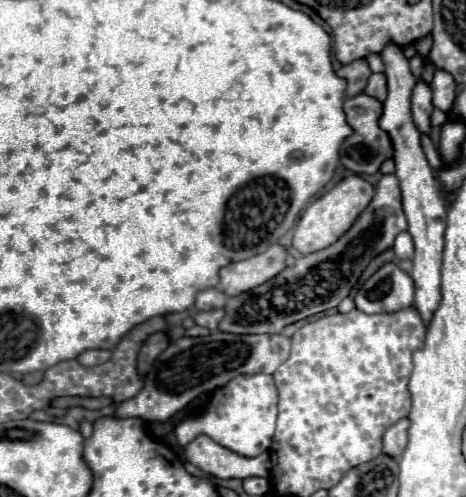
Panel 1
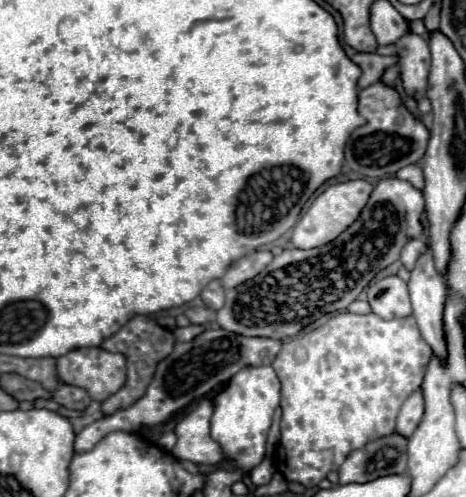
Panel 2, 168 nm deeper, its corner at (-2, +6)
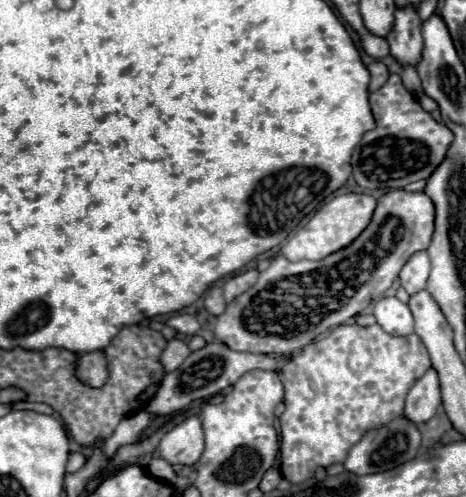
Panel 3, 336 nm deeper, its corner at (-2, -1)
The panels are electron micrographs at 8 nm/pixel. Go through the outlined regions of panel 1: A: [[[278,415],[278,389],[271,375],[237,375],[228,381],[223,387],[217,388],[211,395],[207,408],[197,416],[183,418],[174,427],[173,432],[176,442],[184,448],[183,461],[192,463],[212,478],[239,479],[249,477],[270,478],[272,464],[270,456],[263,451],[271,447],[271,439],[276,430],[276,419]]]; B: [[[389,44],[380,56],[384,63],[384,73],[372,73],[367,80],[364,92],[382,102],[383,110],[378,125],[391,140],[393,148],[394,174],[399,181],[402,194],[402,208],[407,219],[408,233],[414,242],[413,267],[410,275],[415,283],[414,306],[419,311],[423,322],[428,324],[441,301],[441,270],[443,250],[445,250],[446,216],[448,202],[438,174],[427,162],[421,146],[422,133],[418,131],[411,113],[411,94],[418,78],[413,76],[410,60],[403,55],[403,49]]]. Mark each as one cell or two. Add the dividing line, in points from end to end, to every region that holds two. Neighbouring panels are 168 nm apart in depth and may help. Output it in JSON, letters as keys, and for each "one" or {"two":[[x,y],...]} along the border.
{"A":{"two":[[183,447],[198,434],[206,434],[244,456],[262,453]]},"B":{"two":[[384,73],[387,94],[383,102]]}}

